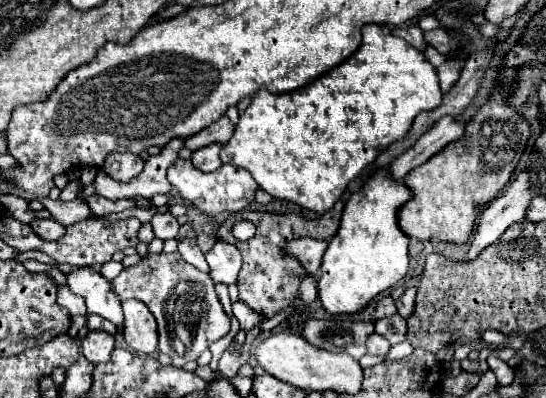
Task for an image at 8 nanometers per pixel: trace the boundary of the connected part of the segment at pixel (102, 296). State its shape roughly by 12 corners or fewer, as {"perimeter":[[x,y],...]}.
{"perimeter":[[94,268],[74,270],[72,290],[88,314],[116,326],[124,322],[120,300]]}

